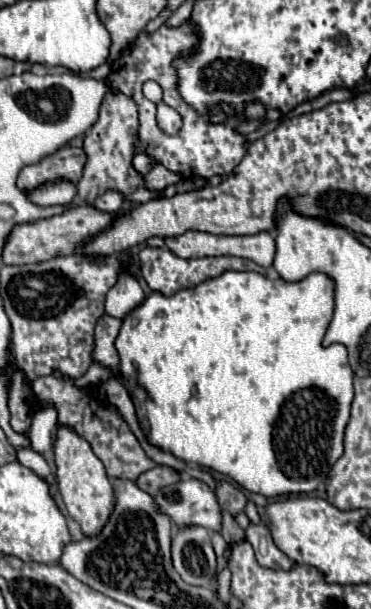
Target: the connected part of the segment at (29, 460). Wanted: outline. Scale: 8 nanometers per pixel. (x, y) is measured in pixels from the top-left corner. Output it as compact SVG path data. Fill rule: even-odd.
M20 447L20 449L16 451L16 455L18 455L18 461L20 461L24 467L32 469L34 473L38 473L40 477L44 477L44 479L50 483L52 495L58 499L58 503L62 503L62 501L60 501L60 495L58 495L58 489L56 489L56 485L54 485L54 477L50 475L50 469L48 469L44 457L38 455L38 453L32 451L32 449L26 449L26 447Z

